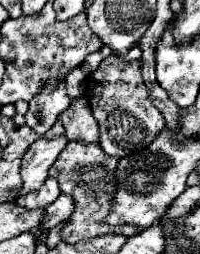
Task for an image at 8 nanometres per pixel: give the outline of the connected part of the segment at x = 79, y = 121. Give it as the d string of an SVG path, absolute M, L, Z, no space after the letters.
M78 97L70 103L66 113L62 113L60 121L64 123L66 137L70 141L82 141L84 145L98 143L98 137L100 137L98 135L98 123L92 117L92 111L82 97Z

